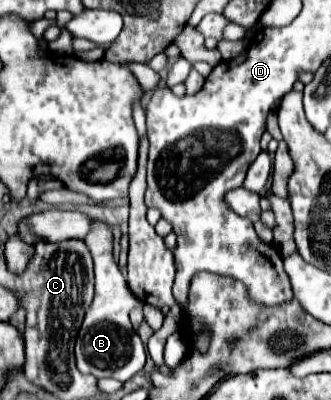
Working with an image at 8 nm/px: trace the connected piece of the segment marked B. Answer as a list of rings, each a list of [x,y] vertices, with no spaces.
[[[96,220],[92,232],[84,240],[94,258],[96,272],[96,294],[84,316],[82,328],[76,338],[76,364],[84,374],[92,374],[96,378],[116,378],[120,382],[130,380],[144,368],[146,348],[138,334],[134,334],[128,312],[134,306],[142,306],[142,302],[130,292],[122,272],[118,270],[112,258],[112,230],[108,224]]]

